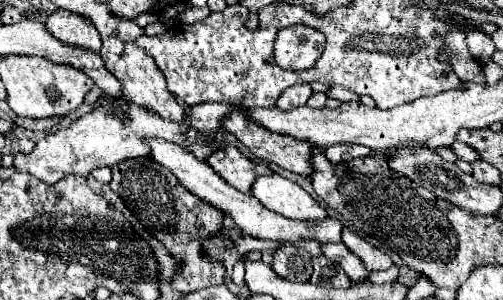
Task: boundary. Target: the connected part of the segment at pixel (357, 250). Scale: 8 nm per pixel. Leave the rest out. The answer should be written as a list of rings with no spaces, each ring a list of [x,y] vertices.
[[[346,227],[342,231],[342,241],[364,263],[364,267],[366,267],[368,273],[386,271],[388,267],[392,267],[392,259],[386,253],[382,253],[380,249],[376,249],[374,245],[370,245],[368,241],[364,241],[362,237],[358,237],[356,233],[352,233]]]

